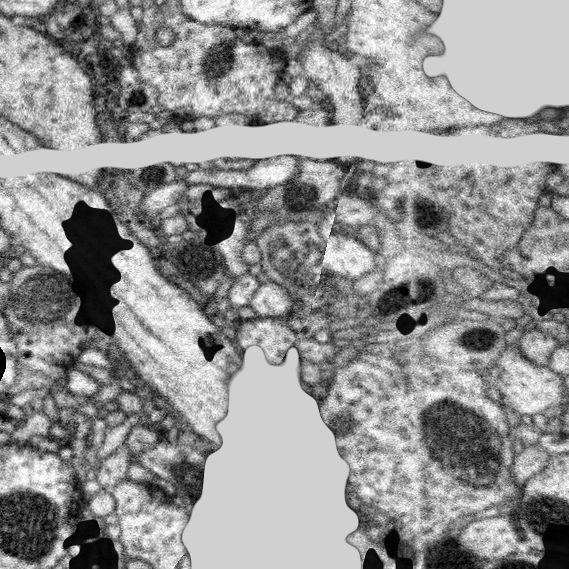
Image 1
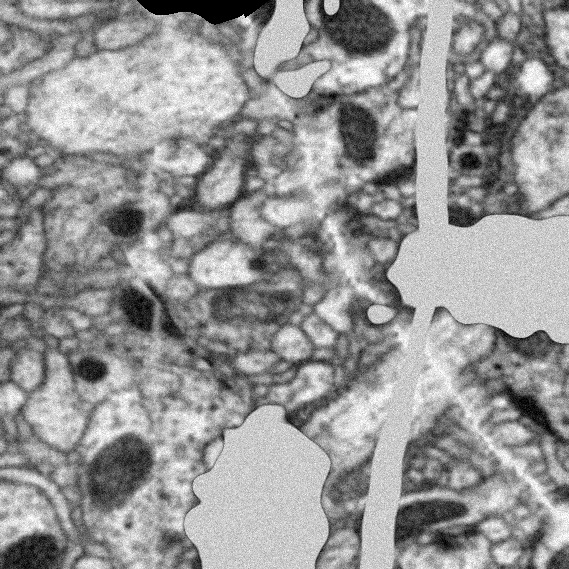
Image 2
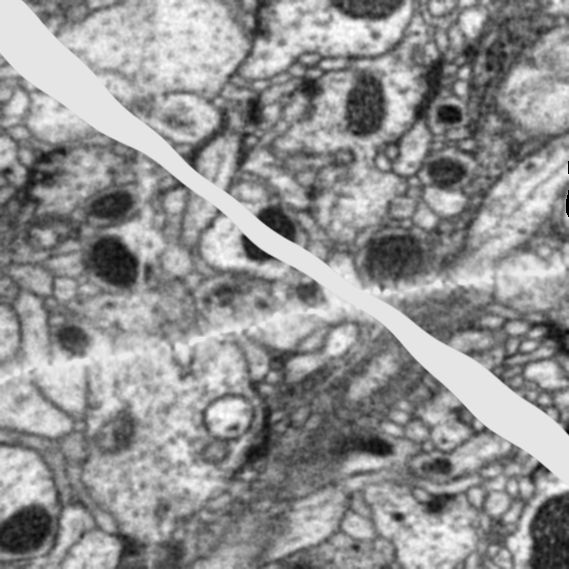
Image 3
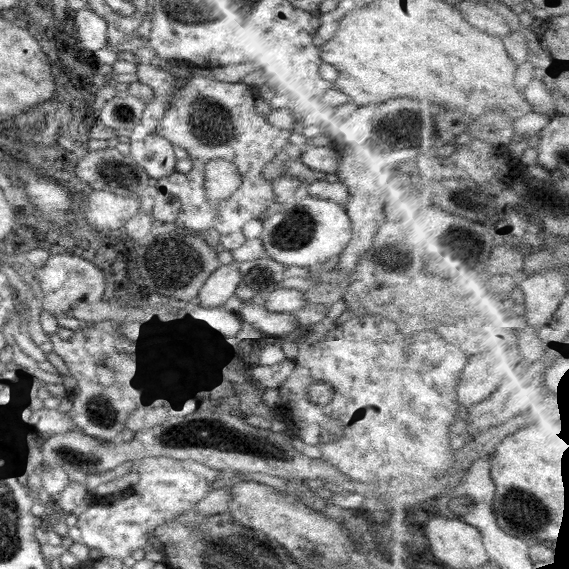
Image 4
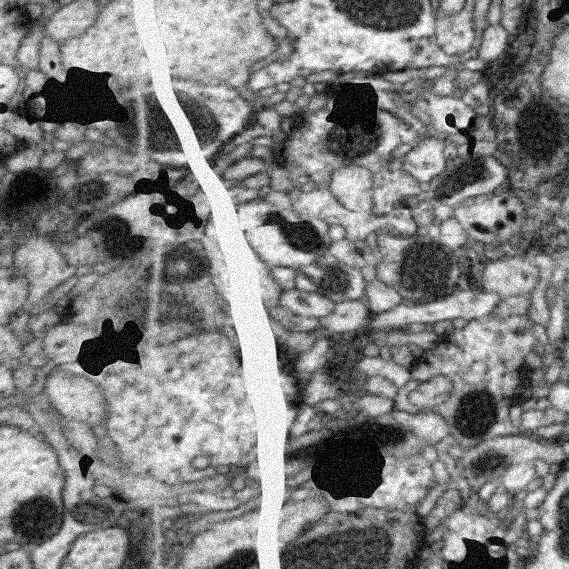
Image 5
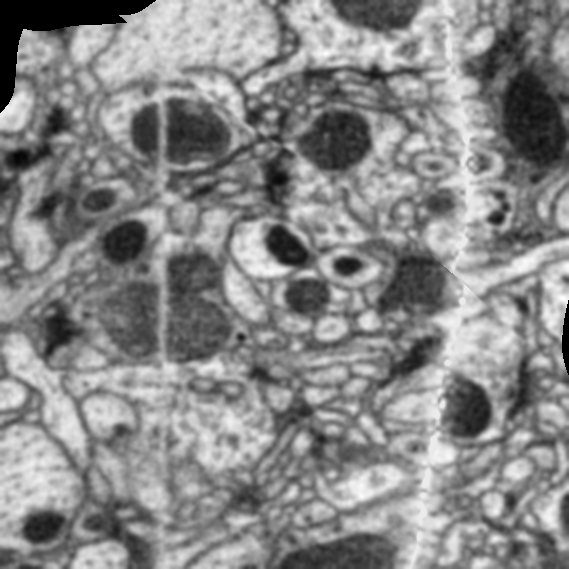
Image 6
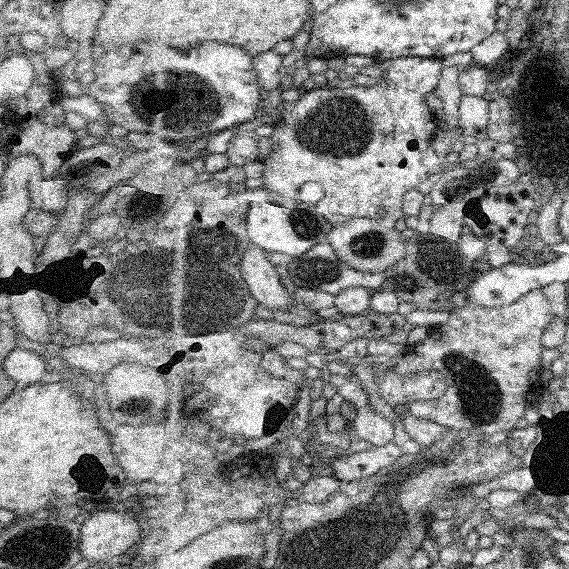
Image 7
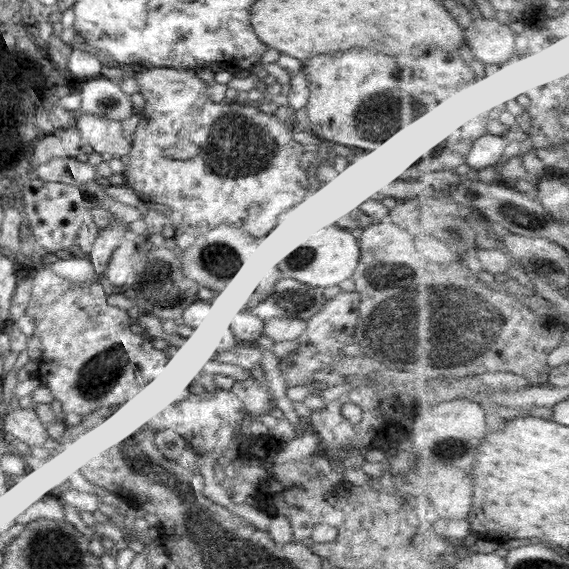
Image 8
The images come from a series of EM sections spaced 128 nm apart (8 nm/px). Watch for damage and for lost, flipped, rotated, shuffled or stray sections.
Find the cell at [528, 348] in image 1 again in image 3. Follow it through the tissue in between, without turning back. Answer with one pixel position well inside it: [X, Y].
[1, 327]

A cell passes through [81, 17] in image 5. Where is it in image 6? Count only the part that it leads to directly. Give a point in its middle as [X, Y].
[87, 41]

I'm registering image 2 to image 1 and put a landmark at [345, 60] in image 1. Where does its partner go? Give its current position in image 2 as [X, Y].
[228, 128]

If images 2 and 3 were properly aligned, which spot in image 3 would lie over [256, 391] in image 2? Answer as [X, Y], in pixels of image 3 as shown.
[275, 367]

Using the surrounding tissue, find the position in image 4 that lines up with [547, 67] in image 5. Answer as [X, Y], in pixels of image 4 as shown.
[32, 63]

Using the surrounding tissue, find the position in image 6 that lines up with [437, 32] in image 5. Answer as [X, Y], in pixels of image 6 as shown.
[426, 35]

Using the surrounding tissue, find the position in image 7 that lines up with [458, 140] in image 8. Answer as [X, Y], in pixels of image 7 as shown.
[124, 100]

